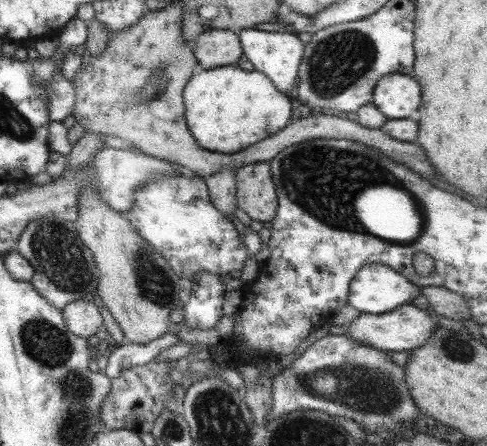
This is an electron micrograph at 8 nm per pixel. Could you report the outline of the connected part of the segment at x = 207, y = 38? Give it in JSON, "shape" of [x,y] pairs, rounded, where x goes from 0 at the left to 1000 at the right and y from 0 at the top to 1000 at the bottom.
{"shape":[[[431,67],[405,81],[396,108],[396,126],[411,148],[423,157],[452,148],[485,148],[497,126],[497,112],[485,70]]]}

